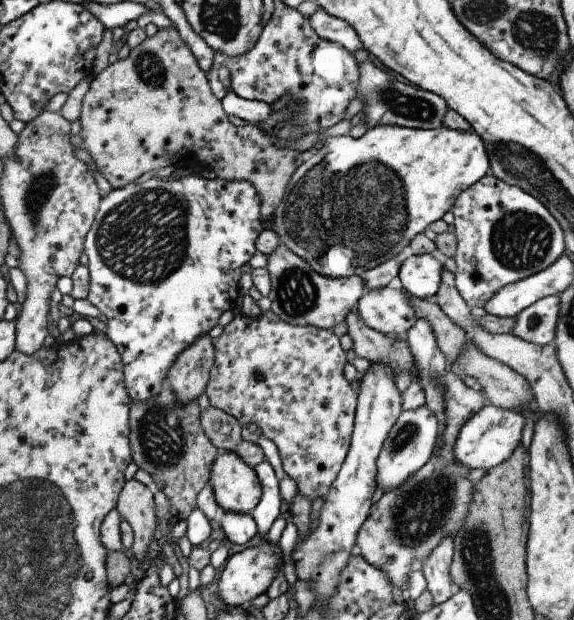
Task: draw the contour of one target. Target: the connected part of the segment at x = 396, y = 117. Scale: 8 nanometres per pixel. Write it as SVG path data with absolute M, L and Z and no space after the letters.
M370 60L358 63L358 82L356 82L356 96L364 98L362 123L365 129L377 125L395 125L412 129L436 129L442 126L442 116L447 110L444 100L436 94L421 90L414 85L396 80L394 74L376 68Z

